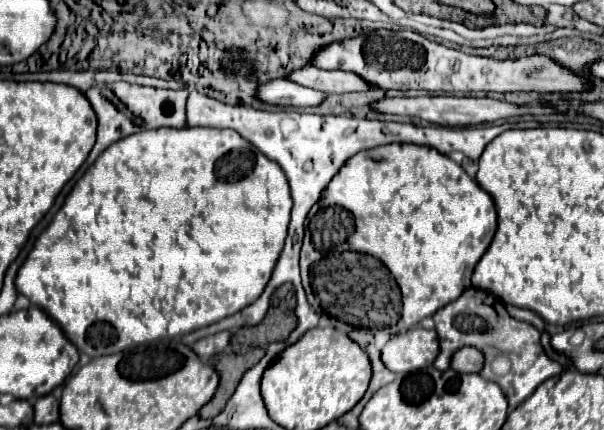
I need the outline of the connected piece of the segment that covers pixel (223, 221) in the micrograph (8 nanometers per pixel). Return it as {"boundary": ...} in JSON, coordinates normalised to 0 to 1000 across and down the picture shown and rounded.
{"boundary":[[[368,298],[238,302],[205,326],[195,326],[192,335],[185,335],[185,344],[175,344],[162,363],[159,381],[152,381],[146,400],[126,423],[119,447],[109,456],[103,484],[93,493],[83,526],[66,544],[43,609],[30,628],[26,674],[40,684],[53,707],[73,716],[99,753],[113,791],[132,819],[142,819],[149,833],[166,833],[224,805],[245,802],[265,793],[272,781],[288,786],[295,777],[311,777],[318,767],[338,763],[344,753],[354,753],[374,735],[397,726],[430,688],[467,586],[480,512],[480,484],[483,460],[467,391],[457,377],[444,372],[394,307]]]}

